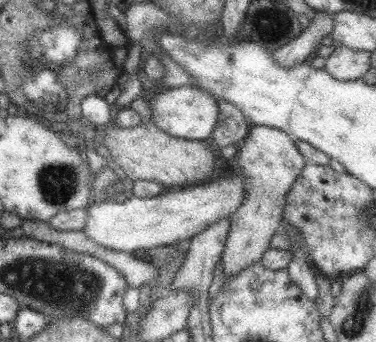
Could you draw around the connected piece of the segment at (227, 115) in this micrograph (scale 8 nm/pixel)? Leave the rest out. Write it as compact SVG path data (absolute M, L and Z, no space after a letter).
M214 95L218 116L212 130L212 140L221 149L228 144L238 145L245 138L250 125L242 116L242 111L230 102Z

